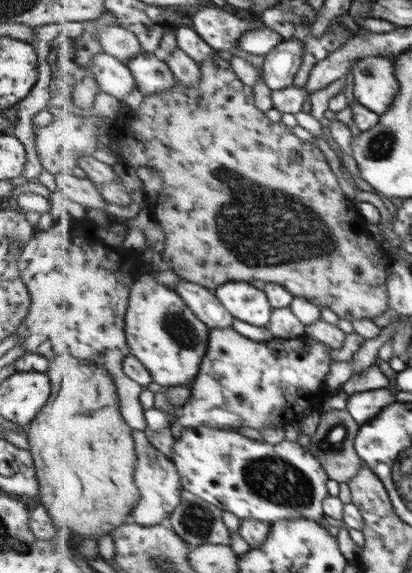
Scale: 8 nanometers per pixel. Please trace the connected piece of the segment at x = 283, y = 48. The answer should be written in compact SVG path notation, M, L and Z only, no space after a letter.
M299 38L285 39L264 58L262 77L272 90L294 85L294 79L305 56L303 43Z

